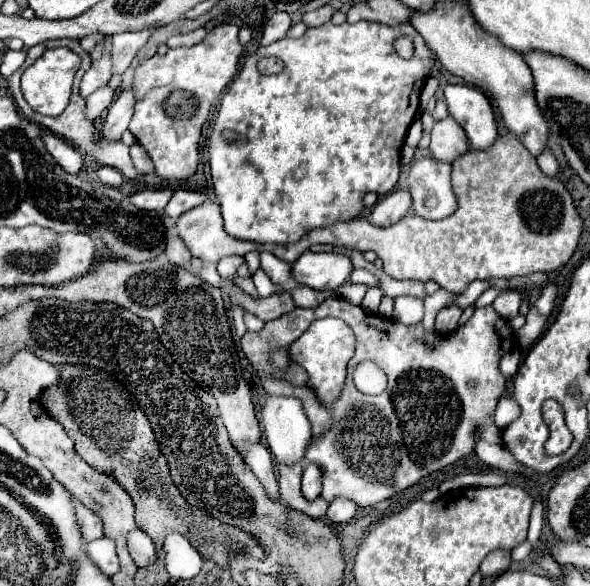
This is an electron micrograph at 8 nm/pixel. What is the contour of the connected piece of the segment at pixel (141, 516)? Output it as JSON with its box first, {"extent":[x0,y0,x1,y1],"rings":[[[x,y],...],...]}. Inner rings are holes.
{"extent":[42,365,264,561],"rings":[[[62,365],[60,381],[48,387],[42,397],[42,407],[54,417],[74,441],[76,453],[96,471],[114,475],[126,489],[136,507],[136,525],[154,541],[156,549],[168,533],[182,533],[196,551],[210,561],[230,561],[236,555],[252,555],[264,559],[260,543],[246,531],[216,521],[208,513],[188,505],[170,479],[166,457],[158,449],[158,441],[148,423],[148,417],[134,399],[124,397],[122,383],[112,383],[106,371],[82,365]]]}

